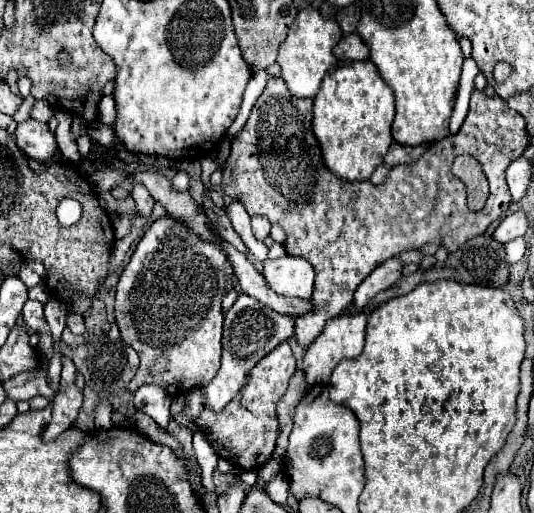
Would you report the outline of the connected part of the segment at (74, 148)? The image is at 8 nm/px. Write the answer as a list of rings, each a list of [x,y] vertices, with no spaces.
[[[58,112],[56,114],[58,118],[58,128],[56,128],[56,138],[58,138],[58,146],[60,146],[60,154],[64,160],[68,162],[74,162],[78,164],[80,162],[80,152],[78,152],[78,144],[76,144],[76,138],[70,130],[70,124],[72,124],[72,116],[68,112]]]

